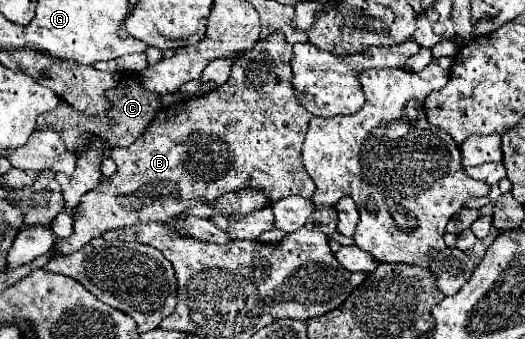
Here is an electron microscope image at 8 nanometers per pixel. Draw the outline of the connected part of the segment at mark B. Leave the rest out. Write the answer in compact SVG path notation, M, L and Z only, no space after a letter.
M280 31L272 33L270 37L258 41L250 53L244 53L232 63L230 79L222 87L210 91L208 95L162 107L162 113L154 117L154 121L130 147L112 149L110 157L118 165L118 171L108 179L102 177L98 187L82 195L74 213L74 233L68 239L54 241L52 257L70 255L82 249L90 239L102 237L110 229L134 227L148 221L168 223L170 219L186 213L190 207L214 201L214 197L220 197L232 189L266 189L266 197L270 197L272 203L290 195L310 199L314 193L314 183L302 169L300 149L308 123L314 115L306 111L302 103L298 103L294 91L290 89L290 55L292 45L286 43L284 35Z

